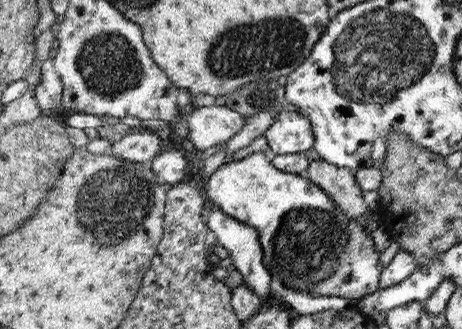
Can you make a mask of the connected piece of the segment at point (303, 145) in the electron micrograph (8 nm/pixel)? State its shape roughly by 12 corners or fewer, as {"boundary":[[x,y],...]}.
{"boundary":[[299,110],[278,111],[264,135],[271,155],[305,153],[316,142]]}

